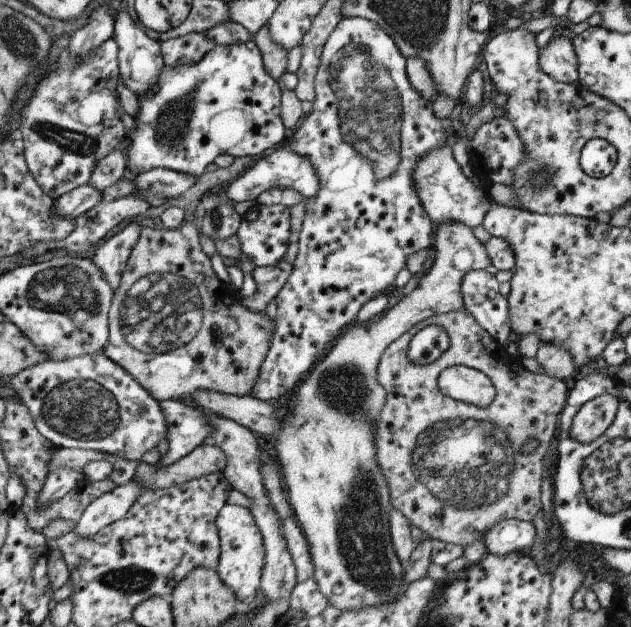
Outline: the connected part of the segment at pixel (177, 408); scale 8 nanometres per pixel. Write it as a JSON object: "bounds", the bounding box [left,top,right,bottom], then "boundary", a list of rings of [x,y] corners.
{"bounds":[152,400,210,467],"boundary":[[[158,400],[166,421],[167,451],[152,467],[168,467],[202,444],[210,435],[204,411],[183,400]]]}

